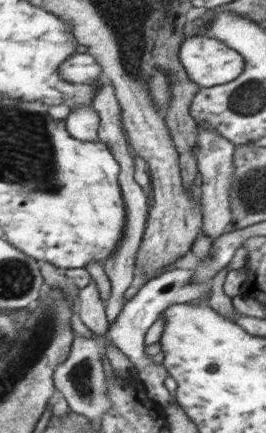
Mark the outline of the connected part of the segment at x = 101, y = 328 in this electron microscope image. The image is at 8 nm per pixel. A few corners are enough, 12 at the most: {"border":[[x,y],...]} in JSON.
{"border":[[94,280],[80,288],[80,319],[106,336],[105,301]]}

